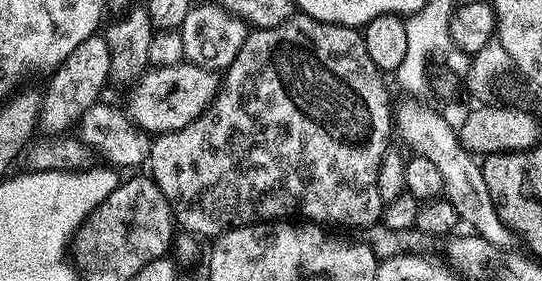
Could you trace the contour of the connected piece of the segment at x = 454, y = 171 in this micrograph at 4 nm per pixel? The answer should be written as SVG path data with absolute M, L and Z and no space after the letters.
M405 103L400 109L398 106L397 111L396 134L412 148L411 151L416 156L431 160L436 164L436 168L439 168L444 198L456 209L460 222L473 227L472 230L487 242L510 248L515 236L511 229L501 223L495 203L485 184L482 164L460 143L456 128L453 125L451 128L450 123L439 112L421 103Z

